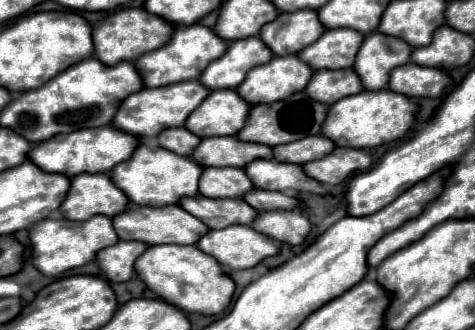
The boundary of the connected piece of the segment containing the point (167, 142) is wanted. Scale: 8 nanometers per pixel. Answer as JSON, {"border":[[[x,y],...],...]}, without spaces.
{"border":[[[166,128],[158,134],[158,144],[174,154],[188,156],[200,144],[200,138],[186,128]]]}

